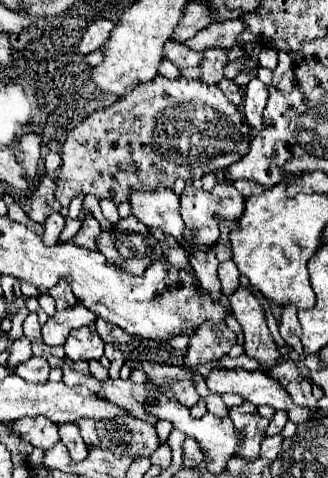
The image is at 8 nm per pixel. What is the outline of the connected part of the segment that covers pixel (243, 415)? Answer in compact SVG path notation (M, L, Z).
M244 401L238 407L232 407L230 411L230 419L234 423L234 429L240 437L240 449L238 449L238 457L246 459L246 461L254 461L260 457L260 443L266 437L266 429L270 425L268 419L262 419L258 415L258 409Z

